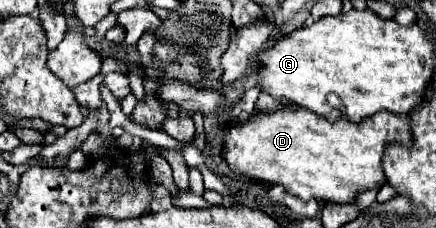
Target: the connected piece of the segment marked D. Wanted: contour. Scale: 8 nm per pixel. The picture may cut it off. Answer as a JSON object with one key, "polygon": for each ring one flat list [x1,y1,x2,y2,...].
{"polygon":[[288,108,272,114,254,114,252,118,240,120,232,124,224,138,224,158,234,168,236,174,246,174,250,178,280,184,290,194,296,194,302,200,322,200,322,202,338,202,348,204,356,202,356,194,372,188,380,188,386,178,382,170,382,154,388,144,412,144,412,130,404,116,392,114,388,110,376,112,374,116,364,118,362,122,348,122,348,118,338,118,336,122,328,122,318,114,312,114,304,108]]}

